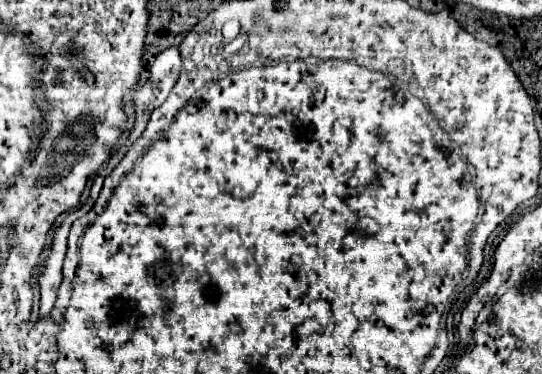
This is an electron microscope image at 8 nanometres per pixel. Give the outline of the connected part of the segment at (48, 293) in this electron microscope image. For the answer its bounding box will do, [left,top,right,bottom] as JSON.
[38,181,98,319]

